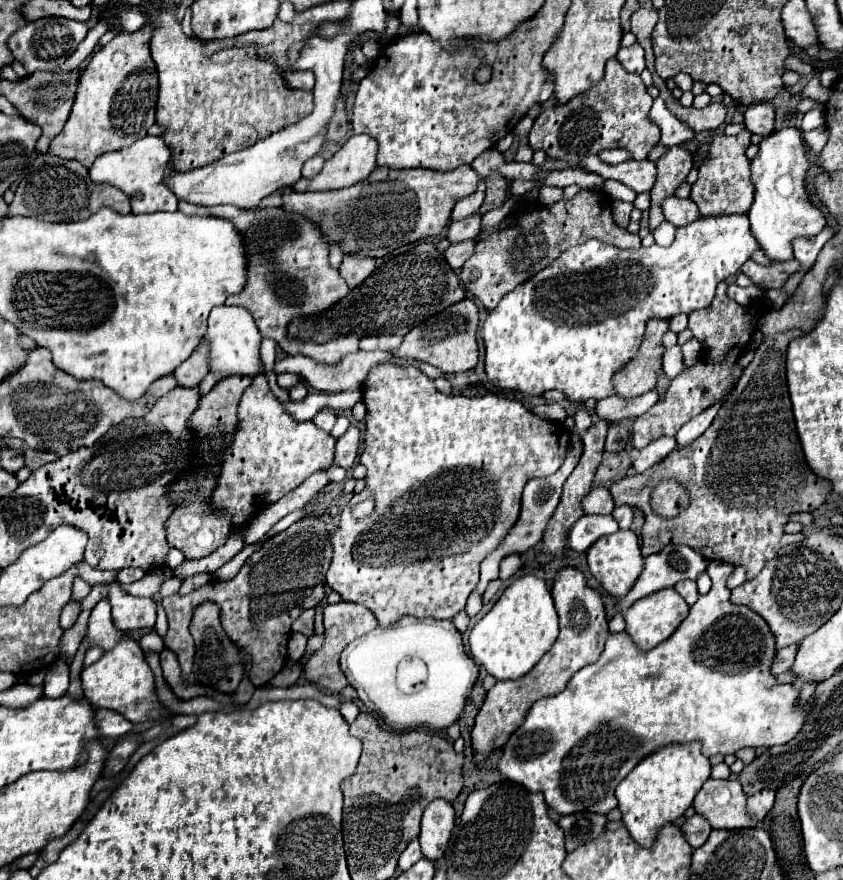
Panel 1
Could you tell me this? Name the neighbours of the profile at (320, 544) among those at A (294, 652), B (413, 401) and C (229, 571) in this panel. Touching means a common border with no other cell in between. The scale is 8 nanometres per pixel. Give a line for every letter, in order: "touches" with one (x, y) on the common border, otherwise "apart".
A: touches (286, 646)
B: touches (330, 561)
C: touches (239, 570)

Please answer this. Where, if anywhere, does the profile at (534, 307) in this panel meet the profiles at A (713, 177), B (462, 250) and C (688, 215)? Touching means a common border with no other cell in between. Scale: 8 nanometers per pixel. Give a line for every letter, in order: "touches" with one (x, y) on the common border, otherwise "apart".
A: touches (724, 213)
B: apart
C: touches (688, 223)

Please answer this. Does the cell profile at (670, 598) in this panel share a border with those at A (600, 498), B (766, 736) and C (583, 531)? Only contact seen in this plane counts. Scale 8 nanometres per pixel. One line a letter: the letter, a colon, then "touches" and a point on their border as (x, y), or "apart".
A: apart
B: touches (658, 643)
C: apart

